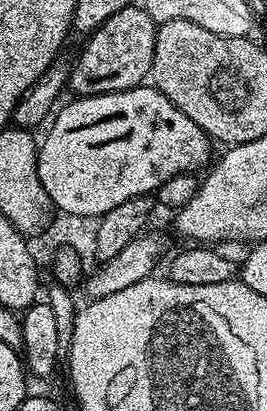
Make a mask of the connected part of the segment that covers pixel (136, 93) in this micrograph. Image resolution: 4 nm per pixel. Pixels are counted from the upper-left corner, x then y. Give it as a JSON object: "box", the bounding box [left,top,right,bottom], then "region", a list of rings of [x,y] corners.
{"box":[37,86,213,216],"region":[[[154,86],[72,101],[54,113],[47,137],[37,148],[41,186],[59,212],[103,216],[129,198],[158,193],[160,186],[177,174],[198,173],[198,168],[212,159],[213,144],[206,133]]]}

